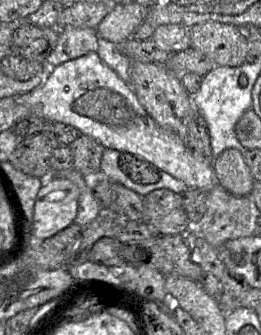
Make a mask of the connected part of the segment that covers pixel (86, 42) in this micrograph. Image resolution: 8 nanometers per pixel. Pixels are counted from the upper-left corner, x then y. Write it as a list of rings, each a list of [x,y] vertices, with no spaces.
[[[65,27],[59,30],[56,47],[47,57],[47,71],[67,61],[98,50],[98,33],[94,28]]]

